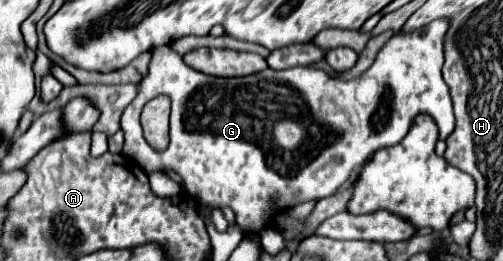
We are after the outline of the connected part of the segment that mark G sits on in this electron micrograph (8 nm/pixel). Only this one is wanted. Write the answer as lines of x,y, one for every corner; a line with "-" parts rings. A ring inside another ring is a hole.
438,18
414,32
396,32
379,51
372,66
356,80
340,80
310,66
296,66
288,70
266,68
258,74
242,78
218,78
186,66
182,56
170,46
152,48
148,74
144,76
144,82
140,82
136,98
126,106
120,118
126,140
124,154
138,162
146,172
178,172
184,190
198,204
212,204
216,208
230,206
236,214
236,224
244,232
260,232
266,226
264,216
270,212
268,202
272,196
278,198
282,208
332,196
376,150
400,144
418,114
428,114
436,122
440,140
448,138
454,128
454,114
450,92
442,78
446,32
448,18
-
160,94
170,96
172,102
170,144
164,152
154,150
146,142
140,126
140,112
144,104

